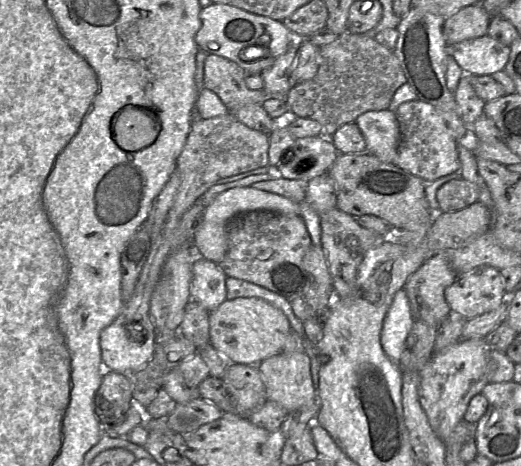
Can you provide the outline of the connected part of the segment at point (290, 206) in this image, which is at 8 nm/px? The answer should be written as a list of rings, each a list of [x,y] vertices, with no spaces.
[[[250,187],[229,189],[219,194],[204,210],[196,227],[193,244],[199,254],[216,264],[223,261],[228,251],[228,225],[236,216],[251,211],[270,211],[286,215],[300,215],[300,205],[283,196]]]

